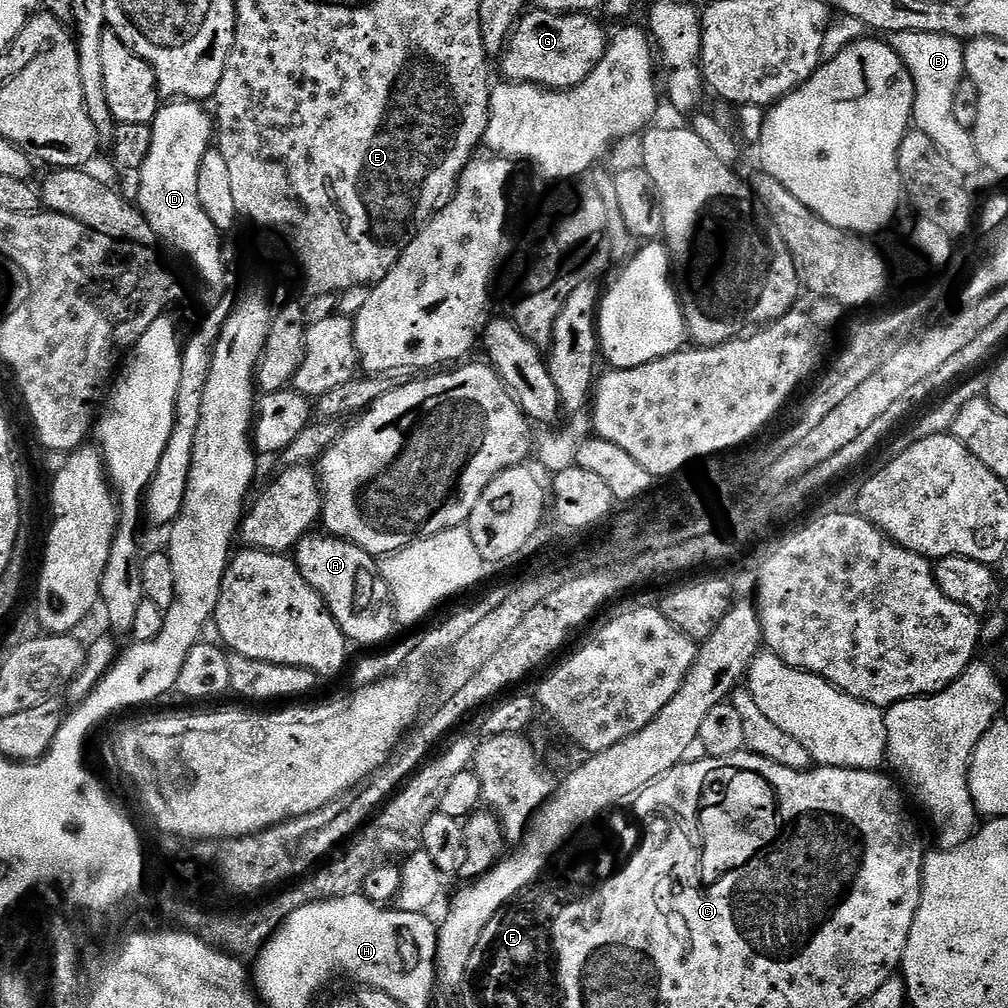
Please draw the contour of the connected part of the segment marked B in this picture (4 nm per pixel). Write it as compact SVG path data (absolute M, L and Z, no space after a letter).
M902 30L890 36L893 50L902 58L902 62L910 70L916 97L912 107L912 124L915 131L934 138L936 145L950 158L950 162L959 164L961 169L968 170L977 163L974 136L969 129L958 126L958 118L954 118L954 94L961 80L965 79L964 49L965 45L946 34L934 32L915 32Z

